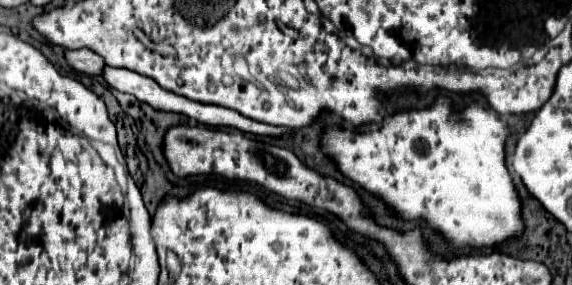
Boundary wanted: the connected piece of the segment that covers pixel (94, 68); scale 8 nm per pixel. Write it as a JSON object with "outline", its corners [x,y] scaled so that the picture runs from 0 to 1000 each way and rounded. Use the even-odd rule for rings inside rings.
{"outline":[[[117,175],[114,204],[138,253],[149,253],[156,267],[177,267],[180,260],[184,211],[159,175]]]}

